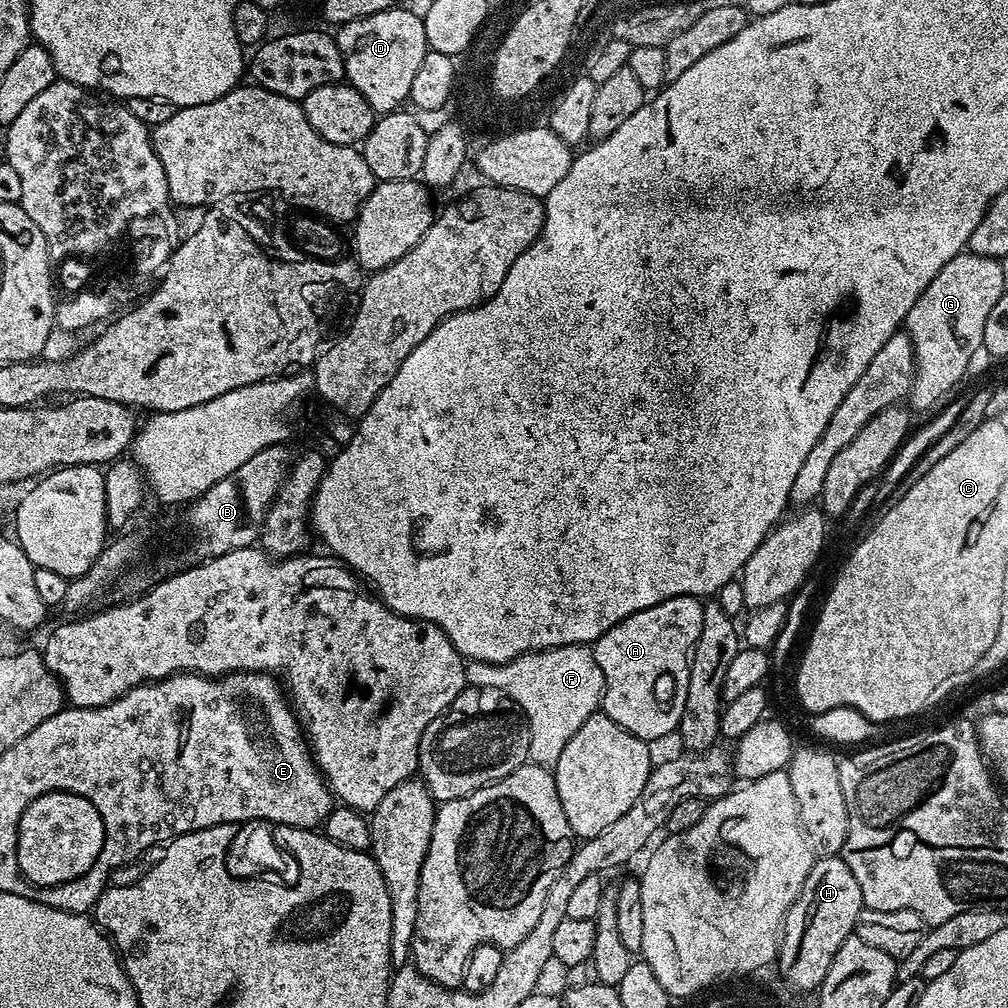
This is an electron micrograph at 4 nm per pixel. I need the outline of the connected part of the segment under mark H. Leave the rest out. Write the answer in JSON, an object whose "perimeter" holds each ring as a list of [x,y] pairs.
{"perimeter":[[[843,855],[819,857],[810,874],[806,874],[806,882],[802,882],[802,890],[784,919],[778,953],[778,965],[784,975],[781,977],[796,988],[819,989],[826,970],[830,970],[830,962],[834,962],[834,954],[838,954],[838,946],[855,933],[864,907],[858,878],[846,866]]]}

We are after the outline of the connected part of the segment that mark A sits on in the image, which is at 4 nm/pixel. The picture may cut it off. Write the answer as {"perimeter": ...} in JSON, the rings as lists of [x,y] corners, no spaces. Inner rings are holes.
{"perimeter":[[[697,597],[670,598],[646,610],[638,610],[638,614],[630,614],[630,618],[622,618],[622,622],[610,626],[610,630],[606,630],[606,634],[599,636],[591,645],[598,666],[602,666],[602,711],[614,722],[618,722],[622,730],[634,734],[639,740],[655,742],[671,732],[673,735],[679,729],[686,702],[686,686],[690,686],[692,651],[698,642],[698,634],[702,634],[703,613],[704,604]]]}

